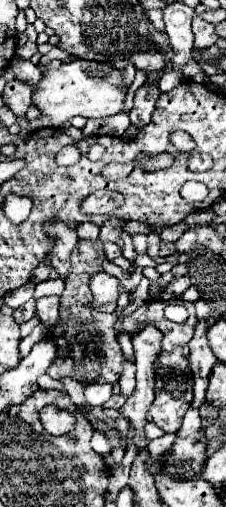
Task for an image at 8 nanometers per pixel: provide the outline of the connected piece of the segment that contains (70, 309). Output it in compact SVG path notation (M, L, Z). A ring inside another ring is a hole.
M80 241L78 251L72 253L72 269L66 279L66 289L60 295L60 323L64 325L64 337L70 341L74 367L70 377L80 381L82 385L90 383L118 383L122 373L122 349L116 339L114 323L116 315L102 313L92 307L92 293L90 293L90 277L98 271L102 271L102 259L104 249L102 243L90 243Z

